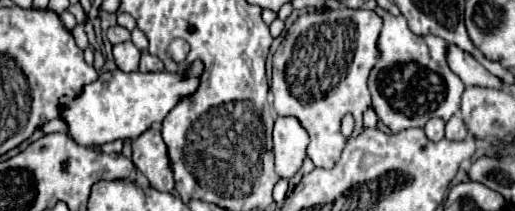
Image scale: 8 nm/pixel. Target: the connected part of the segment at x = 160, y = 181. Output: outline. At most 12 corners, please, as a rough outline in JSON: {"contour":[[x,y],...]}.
{"contour":[[160,125],[132,141],[132,161],[158,191],[174,191]]}

